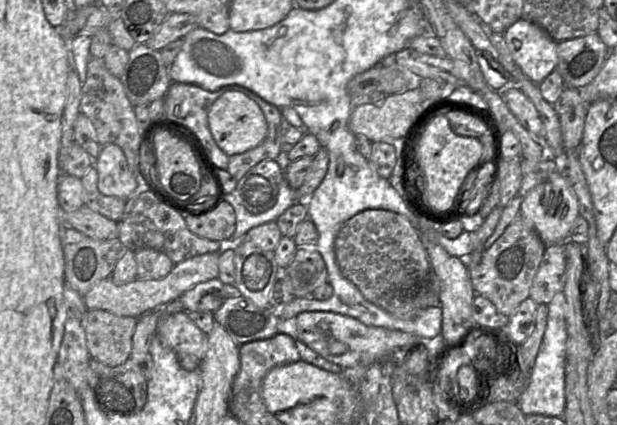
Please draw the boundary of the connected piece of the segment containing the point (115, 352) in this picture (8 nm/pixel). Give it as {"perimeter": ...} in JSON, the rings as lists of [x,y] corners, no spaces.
{"perimeter":[[[101,309],[87,310],[83,327],[91,357],[111,367],[125,363],[131,354],[137,319]]]}

